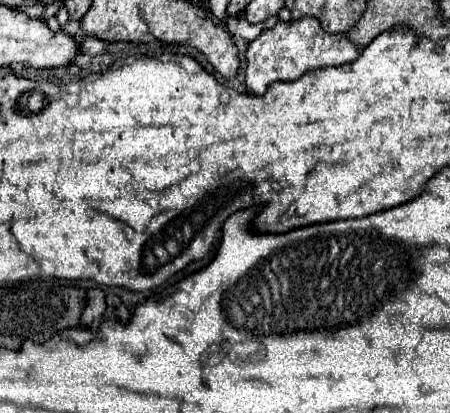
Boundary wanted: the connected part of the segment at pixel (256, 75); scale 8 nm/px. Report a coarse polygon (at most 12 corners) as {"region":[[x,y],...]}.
{"region":[[308,16],[248,44],[246,84],[354,62],[360,48]]}

